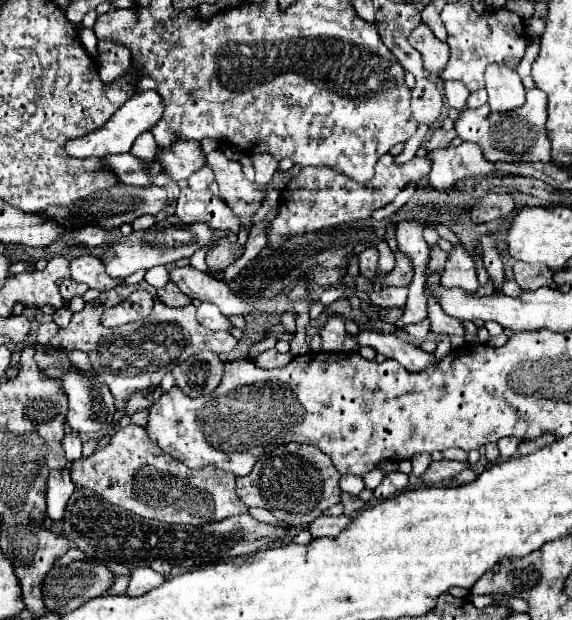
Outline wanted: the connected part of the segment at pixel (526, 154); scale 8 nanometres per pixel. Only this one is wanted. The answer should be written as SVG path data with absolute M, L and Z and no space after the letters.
M539 88L527 90L527 102L523 108L511 110L511 112L491 112L489 106L481 106L475 110L463 110L459 120L455 122L457 136L461 140L477 142L483 148L483 154L487 160L497 162L519 162L519 160L529 160L529 162L551 162L551 146L547 140L545 132L545 120L547 120L547 94Z

